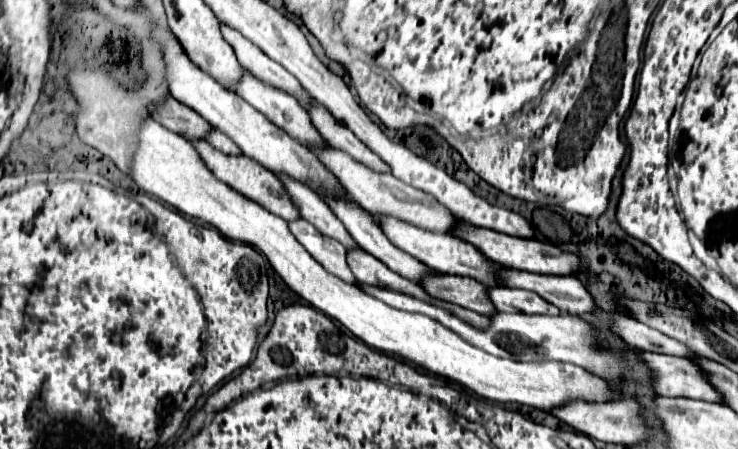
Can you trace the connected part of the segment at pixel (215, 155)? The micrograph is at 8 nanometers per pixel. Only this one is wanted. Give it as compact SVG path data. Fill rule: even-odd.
M188 139L188 141L190 141L192 147L200 153L202 161L204 161L206 167L216 175L216 179L224 181L228 187L236 189L236 191L242 193L244 197L256 201L258 205L262 205L264 209L268 209L268 211L274 213L274 215L280 215L280 217L286 219L286 221L298 219L298 213L296 213L296 209L292 209L294 205L290 203L288 195L284 193L284 187L280 185L280 181L278 181L266 167L262 167L260 163L256 163L256 161L252 161L250 157L244 157L244 155L238 155L238 157L224 155L224 153L212 149L206 141L192 141L192 139Z

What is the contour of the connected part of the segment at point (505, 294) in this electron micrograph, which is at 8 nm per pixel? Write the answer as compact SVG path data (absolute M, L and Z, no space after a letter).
M488 287L486 289L492 305L496 311L506 313L540 313L540 315L560 315L560 309L556 309L552 303L540 299L532 291L524 289L508 289L508 287Z

